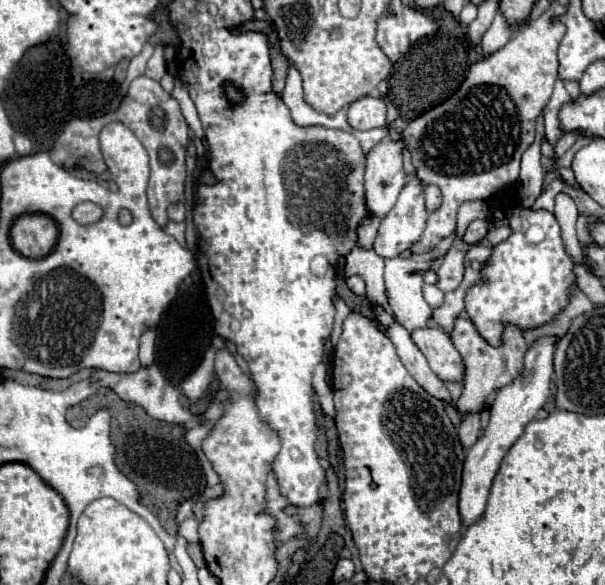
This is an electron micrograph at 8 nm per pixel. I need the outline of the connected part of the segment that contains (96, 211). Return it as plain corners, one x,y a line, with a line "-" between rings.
77,205
73,209
73,219
81,225
89,225
95,223
103,217
103,209
99,205

